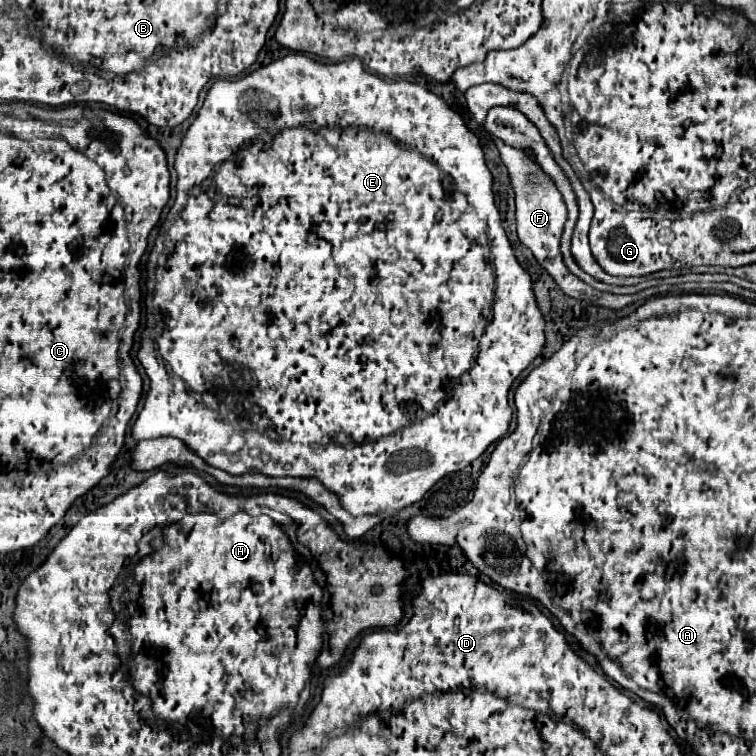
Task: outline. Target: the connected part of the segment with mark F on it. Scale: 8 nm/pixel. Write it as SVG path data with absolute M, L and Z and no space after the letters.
M494 139L500 157L504 161L504 165L508 167L508 173L512 177L512 185L516 191L516 223L518 223L518 237L520 241L534 253L534 257L538 259L538 263L554 277L554 281L582 281L576 275L572 275L566 267L566 263L562 261L562 253L560 253L560 237L564 231L564 223L566 223L566 203L560 195L558 189L554 189L554 185L544 179L544 177L534 177L534 167L524 159L524 155L520 151L516 151L514 147L502 145L502 141Z

